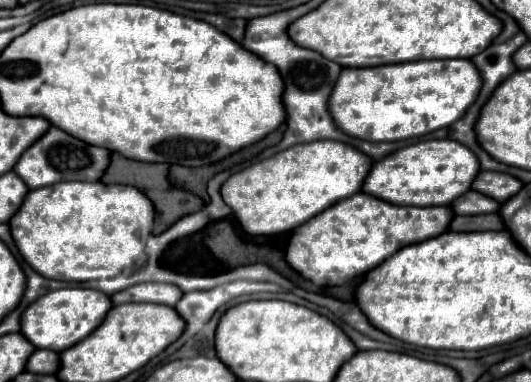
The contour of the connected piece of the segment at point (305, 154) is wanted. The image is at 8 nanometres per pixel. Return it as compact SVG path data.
M311 141L293 145L263 159L221 185L221 197L231 207L237 223L247 235L277 235L303 225L323 209L361 191L361 179L371 169L371 159L351 145L339 141Z

